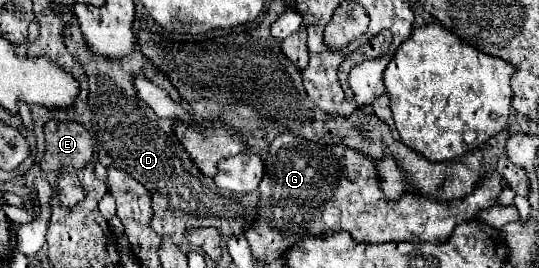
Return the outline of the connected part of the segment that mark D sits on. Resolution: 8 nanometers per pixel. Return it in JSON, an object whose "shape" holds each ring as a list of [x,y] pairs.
{"shape":[[[76,22],[64,28],[64,38],[68,50],[88,74],[88,106],[92,110],[92,136],[98,146],[98,158],[106,168],[120,168],[150,190],[154,208],[154,232],[160,238],[170,238],[182,248],[182,252],[190,252],[190,246],[182,238],[186,228],[214,226],[222,234],[222,244],[226,244],[230,236],[242,236],[244,230],[248,230],[256,222],[260,192],[256,190],[252,194],[244,194],[244,200],[232,200],[230,192],[218,190],[216,182],[196,168],[180,140],[174,136],[172,126],[178,120],[156,116],[152,108],[148,108],[142,98],[138,98],[134,78],[142,74],[156,86],[164,88],[172,96],[172,100],[180,102],[180,96],[168,82],[168,78],[158,74],[154,66],[150,66],[150,62],[146,62],[146,58],[142,58],[142,54],[138,52],[126,56],[122,62],[92,54]]]}

